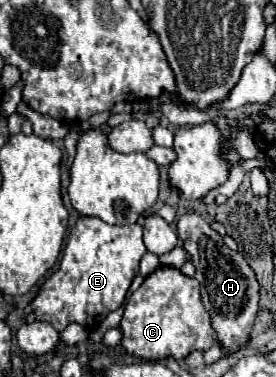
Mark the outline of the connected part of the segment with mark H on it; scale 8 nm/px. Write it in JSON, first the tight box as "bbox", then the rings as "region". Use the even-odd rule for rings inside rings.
{"bbox":[178,212,260,352],"region":[[[194,212],[180,216],[178,238],[182,240],[184,250],[190,256],[190,262],[196,266],[194,278],[200,282],[202,302],[218,334],[218,344],[228,352],[236,352],[244,348],[250,340],[250,330],[254,326],[254,318],[260,302],[260,286],[254,270],[250,268],[250,264],[242,254],[230,250],[224,244],[222,236],[216,230],[212,230],[202,216]]]}

